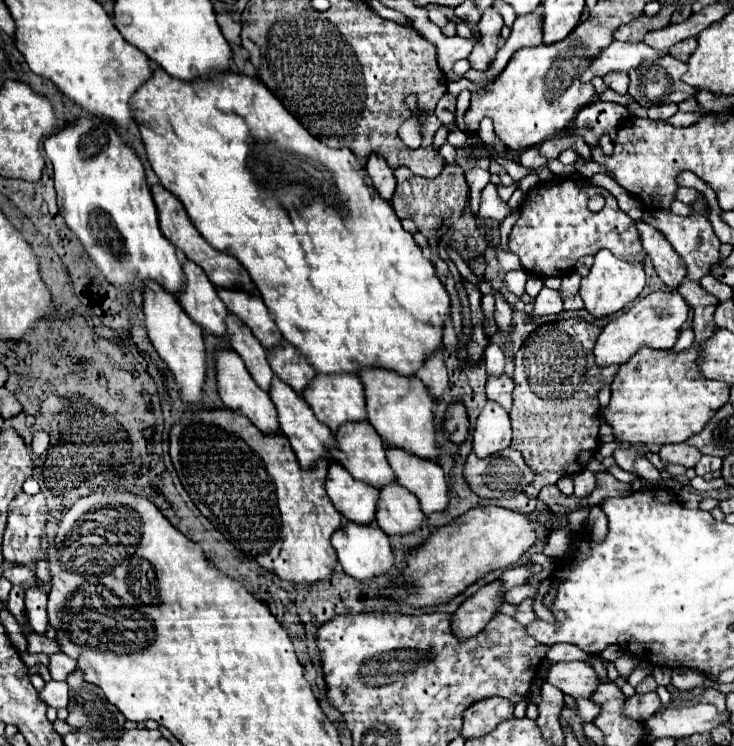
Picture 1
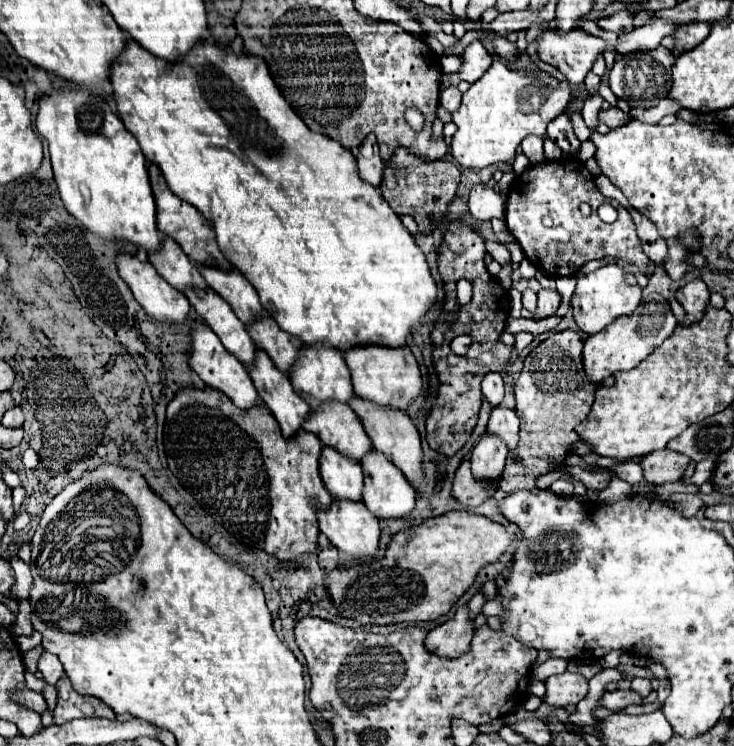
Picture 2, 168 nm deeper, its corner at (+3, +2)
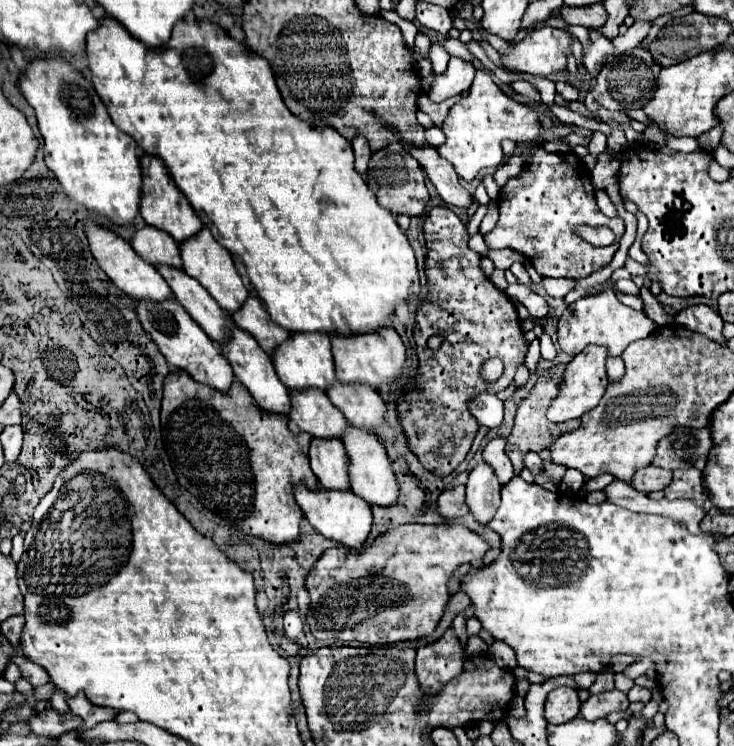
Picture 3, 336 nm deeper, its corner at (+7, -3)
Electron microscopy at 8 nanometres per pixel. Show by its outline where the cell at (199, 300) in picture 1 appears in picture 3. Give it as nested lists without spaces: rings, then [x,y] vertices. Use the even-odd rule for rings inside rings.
[[[145,225],[143,229],[137,229],[135,235],[131,237],[131,245],[151,265],[165,263],[165,265],[181,267],[177,241],[169,233],[157,229],[157,227]]]

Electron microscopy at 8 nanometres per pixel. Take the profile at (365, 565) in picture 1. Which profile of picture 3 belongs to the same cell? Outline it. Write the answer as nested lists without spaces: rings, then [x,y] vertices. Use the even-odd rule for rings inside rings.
[[[295,485],[293,489],[295,501],[309,519],[309,523],[327,539],[333,539],[349,549],[359,549],[363,547],[369,531],[371,531],[371,505],[357,497],[351,489],[347,491],[329,491],[329,489],[309,489],[305,485]]]

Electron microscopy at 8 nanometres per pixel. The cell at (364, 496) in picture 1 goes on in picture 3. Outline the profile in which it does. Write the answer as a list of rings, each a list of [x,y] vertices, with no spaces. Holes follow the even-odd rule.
[[[311,439],[309,459],[315,477],[325,489],[349,489],[347,455],[339,439]]]

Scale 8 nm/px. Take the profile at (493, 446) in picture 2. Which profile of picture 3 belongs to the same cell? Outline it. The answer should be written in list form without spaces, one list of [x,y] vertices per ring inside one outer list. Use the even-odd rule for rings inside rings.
[[[487,463],[477,465],[469,473],[467,481],[467,507],[477,519],[477,523],[487,525],[497,513],[501,503],[501,485],[493,475],[493,469]]]

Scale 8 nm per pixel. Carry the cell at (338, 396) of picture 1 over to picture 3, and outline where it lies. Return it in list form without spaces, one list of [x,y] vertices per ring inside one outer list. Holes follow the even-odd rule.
[[[289,333],[289,343],[281,343],[271,353],[271,361],[275,365],[277,377],[287,389],[307,389],[307,387],[317,387],[317,389],[327,389],[333,385],[335,379],[335,365],[331,357],[331,341],[327,333]]]

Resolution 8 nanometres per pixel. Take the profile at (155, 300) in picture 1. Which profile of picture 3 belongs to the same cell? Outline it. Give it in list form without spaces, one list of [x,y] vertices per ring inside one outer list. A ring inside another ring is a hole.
[[[87,221],[85,227],[87,227],[87,239],[89,239],[89,249],[93,259],[123,293],[127,293],[133,299],[149,299],[149,301],[173,299],[173,293],[169,291],[167,281],[157,273],[157,269],[151,263],[145,263],[145,259],[141,259],[123,237],[115,235],[113,231],[93,221]]]

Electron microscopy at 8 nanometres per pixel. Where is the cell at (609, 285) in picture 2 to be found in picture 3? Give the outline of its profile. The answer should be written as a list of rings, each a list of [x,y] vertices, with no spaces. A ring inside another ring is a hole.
[[[605,289],[603,293],[579,299],[567,307],[567,315],[561,315],[557,323],[557,341],[561,351],[565,351],[567,355],[577,355],[587,345],[603,345],[607,347],[609,357],[619,357],[629,343],[649,337],[655,329],[657,323],[647,319],[643,311],[625,307],[611,289]]]

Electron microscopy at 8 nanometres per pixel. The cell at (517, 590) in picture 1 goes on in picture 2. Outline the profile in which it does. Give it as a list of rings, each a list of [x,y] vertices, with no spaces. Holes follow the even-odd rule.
[[[499,592],[495,594],[495,598],[491,598],[485,606],[483,606],[483,610],[481,610],[485,616],[499,616],[501,612],[503,612],[503,600],[501,600],[501,596],[499,596]]]

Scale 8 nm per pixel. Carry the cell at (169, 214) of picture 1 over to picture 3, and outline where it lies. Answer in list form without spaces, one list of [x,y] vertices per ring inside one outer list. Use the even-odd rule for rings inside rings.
[[[143,155],[141,157],[141,175],[143,175],[143,187],[141,187],[141,203],[139,203],[141,207],[139,207],[139,213],[141,213],[141,217],[145,219],[147,225],[153,225],[157,229],[167,231],[177,243],[189,239],[191,235],[195,235],[203,227],[199,217],[195,215],[191,203],[179,191],[175,181],[171,179],[163,159],[159,159],[155,155]]]

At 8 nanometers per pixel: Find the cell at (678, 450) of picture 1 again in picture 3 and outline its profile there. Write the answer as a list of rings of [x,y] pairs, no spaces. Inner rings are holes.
[[[647,465],[643,469],[639,469],[633,479],[631,479],[631,487],[649,495],[653,491],[663,491],[667,485],[671,483],[671,471]]]

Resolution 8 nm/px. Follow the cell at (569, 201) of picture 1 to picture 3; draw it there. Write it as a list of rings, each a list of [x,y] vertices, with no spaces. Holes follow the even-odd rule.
[[[541,143],[531,147],[531,159],[523,165],[521,173],[517,177],[511,177],[505,187],[499,193],[497,205],[499,205],[499,221],[495,225],[495,229],[491,233],[485,235],[485,243],[489,245],[489,249],[513,249],[519,251],[521,255],[525,255],[533,267],[537,269],[537,273],[541,277],[567,277],[567,279],[583,279],[589,277],[593,271],[599,271],[601,267],[609,265],[613,255],[619,249],[619,239],[625,233],[625,223],[621,217],[609,219],[605,217],[595,201],[595,187],[591,183],[591,175],[587,165],[575,155],[575,153],[547,153]],[[577,225],[605,225],[609,229],[613,229],[615,233],[615,243],[609,247],[593,247],[591,243],[583,241],[579,235],[573,233],[573,227]]]

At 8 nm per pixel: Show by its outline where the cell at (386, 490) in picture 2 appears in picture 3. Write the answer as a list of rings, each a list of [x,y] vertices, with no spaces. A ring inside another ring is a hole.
[[[349,425],[345,429],[345,433],[341,435],[341,441],[345,445],[347,457],[349,457],[349,483],[351,483],[351,491],[359,497],[363,497],[367,503],[371,505],[391,505],[397,501],[397,493],[399,493],[399,483],[393,475],[393,469],[389,467],[389,459],[385,453],[383,443],[379,441],[379,437],[369,431],[369,429],[361,429],[361,427],[353,427]]]

